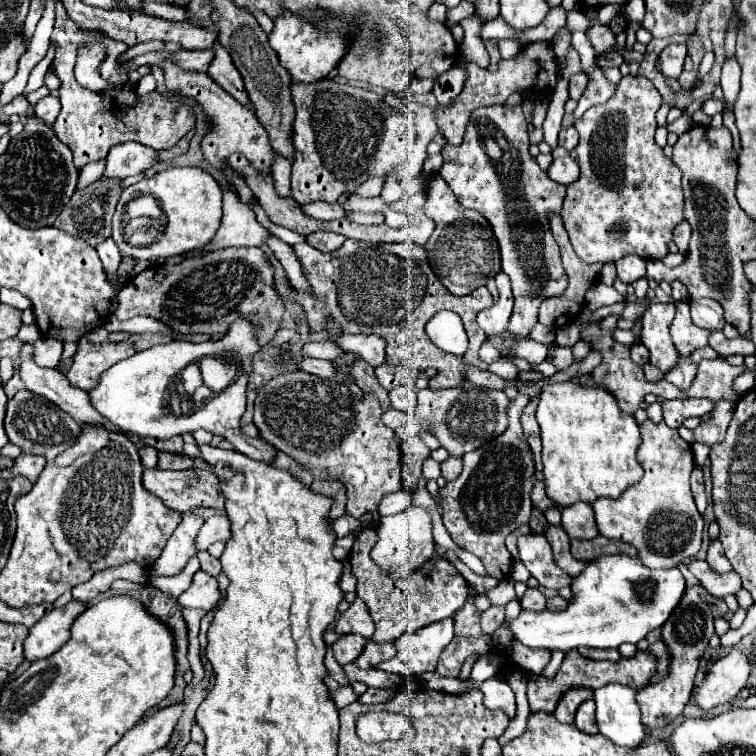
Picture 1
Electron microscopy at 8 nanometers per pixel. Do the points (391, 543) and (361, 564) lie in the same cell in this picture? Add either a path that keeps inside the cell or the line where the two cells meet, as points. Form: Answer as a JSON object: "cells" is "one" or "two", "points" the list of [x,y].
{"cells":"two","points":[[375,527],[378,531],[378,541],[374,548],[372,548],[371,559],[378,564],[384,574],[394,575],[395,579],[406,579],[433,557]]}

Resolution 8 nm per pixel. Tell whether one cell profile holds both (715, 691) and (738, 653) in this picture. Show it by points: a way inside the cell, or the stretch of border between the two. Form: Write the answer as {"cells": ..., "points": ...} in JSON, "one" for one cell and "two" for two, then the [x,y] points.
{"cells":"one","points":[[730,674]]}

